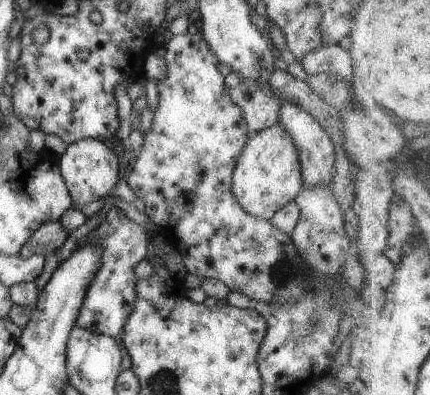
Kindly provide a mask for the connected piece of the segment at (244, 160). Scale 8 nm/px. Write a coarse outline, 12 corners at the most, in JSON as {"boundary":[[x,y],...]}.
{"boundary":[[278,123],[251,137],[231,194],[270,221],[295,201],[302,170]]}

